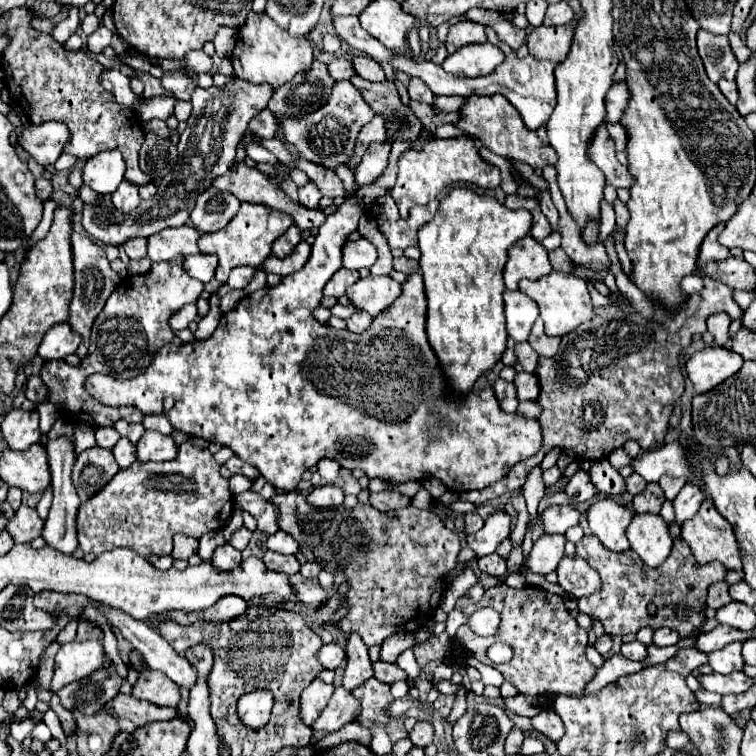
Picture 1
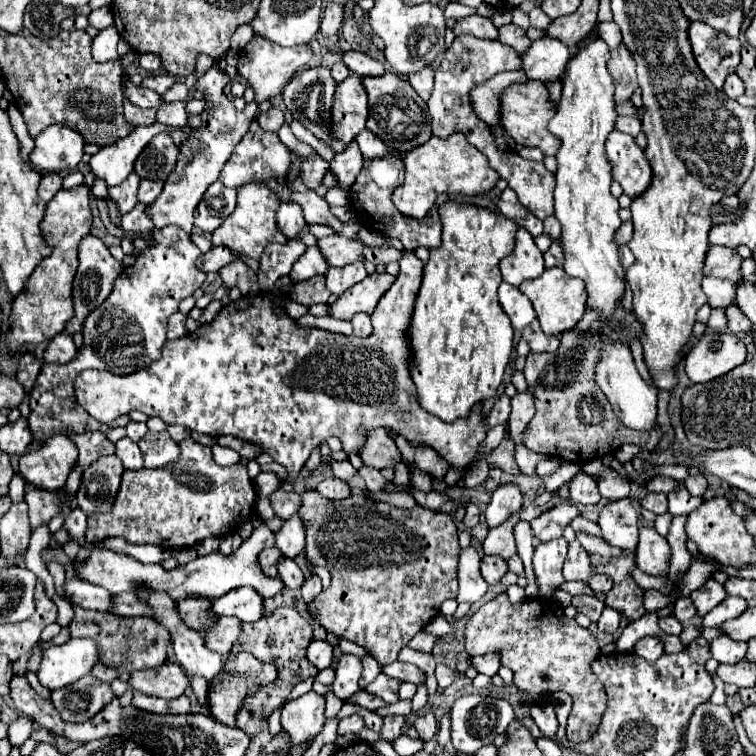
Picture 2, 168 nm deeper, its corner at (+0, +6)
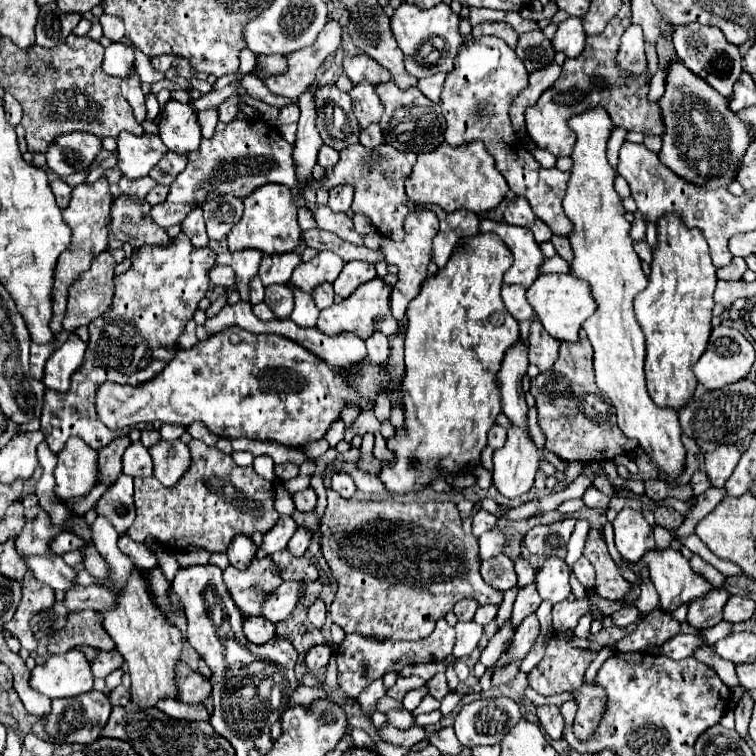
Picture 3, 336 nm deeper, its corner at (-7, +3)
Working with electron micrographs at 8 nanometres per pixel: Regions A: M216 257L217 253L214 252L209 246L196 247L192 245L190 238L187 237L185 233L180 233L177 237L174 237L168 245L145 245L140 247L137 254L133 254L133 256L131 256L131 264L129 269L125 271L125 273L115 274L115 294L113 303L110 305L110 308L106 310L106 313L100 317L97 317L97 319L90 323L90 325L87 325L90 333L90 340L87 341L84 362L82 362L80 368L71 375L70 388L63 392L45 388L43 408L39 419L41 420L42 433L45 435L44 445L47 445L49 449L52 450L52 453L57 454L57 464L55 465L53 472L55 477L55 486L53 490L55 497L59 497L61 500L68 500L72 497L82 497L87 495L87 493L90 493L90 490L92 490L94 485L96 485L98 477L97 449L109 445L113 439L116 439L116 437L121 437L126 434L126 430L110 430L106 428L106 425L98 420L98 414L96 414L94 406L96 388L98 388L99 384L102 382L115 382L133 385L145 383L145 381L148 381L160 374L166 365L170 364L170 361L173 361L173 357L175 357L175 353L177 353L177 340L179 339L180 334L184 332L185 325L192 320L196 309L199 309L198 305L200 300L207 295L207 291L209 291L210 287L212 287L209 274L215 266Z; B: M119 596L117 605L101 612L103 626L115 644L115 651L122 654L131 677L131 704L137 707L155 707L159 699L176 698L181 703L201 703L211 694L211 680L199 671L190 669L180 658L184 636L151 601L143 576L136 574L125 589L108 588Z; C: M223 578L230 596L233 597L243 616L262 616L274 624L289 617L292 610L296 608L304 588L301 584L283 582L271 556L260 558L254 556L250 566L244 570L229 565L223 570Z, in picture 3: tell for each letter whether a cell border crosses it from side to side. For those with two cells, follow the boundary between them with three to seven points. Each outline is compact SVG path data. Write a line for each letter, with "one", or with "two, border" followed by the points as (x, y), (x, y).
A: two, border (96, 450), (79, 436), (72, 435), (56, 453)
B: two, border (180, 660), (173, 667), (176, 689), (175, 697)
C: two, border (283, 582), (264, 598), (258, 609), (259, 615)

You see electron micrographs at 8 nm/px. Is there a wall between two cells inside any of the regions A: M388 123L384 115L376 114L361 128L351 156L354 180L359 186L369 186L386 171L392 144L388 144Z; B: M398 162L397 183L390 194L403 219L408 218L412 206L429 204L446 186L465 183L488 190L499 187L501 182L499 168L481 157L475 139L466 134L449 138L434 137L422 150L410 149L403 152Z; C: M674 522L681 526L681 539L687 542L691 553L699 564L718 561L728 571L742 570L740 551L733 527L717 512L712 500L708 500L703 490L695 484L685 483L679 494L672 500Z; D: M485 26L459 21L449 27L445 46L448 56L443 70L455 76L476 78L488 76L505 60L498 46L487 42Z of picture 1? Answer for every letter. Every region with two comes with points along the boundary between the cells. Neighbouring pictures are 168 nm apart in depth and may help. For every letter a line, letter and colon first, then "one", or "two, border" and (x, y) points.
A: two, border (385, 141), (372, 142), (362, 154), (359, 163), (353, 168)
B: one
C: two, border (706, 497), (700, 503), (695, 513), (681, 526)
D: two, border (486, 41), (462, 45), (448, 54)

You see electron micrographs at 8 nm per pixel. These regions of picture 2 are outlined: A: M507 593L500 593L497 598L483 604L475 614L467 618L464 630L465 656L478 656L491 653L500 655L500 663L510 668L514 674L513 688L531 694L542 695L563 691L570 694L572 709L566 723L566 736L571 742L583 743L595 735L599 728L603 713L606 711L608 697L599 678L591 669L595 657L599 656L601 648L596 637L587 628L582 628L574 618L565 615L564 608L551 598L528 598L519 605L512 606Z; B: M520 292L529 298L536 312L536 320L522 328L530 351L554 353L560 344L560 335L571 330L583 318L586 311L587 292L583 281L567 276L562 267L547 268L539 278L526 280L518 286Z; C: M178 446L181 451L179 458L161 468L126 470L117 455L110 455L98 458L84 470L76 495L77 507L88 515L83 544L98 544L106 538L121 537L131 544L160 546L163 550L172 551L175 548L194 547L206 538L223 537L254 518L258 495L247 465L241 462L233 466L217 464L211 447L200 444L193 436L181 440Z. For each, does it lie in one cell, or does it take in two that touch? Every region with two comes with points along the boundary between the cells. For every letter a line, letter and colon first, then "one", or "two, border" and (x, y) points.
A: one
B: two, border (537, 319), (540, 328), (545, 333), (559, 337)
C: two, border (125, 468), (121, 474), (118, 491), (110, 509), (105, 513), (88, 515)

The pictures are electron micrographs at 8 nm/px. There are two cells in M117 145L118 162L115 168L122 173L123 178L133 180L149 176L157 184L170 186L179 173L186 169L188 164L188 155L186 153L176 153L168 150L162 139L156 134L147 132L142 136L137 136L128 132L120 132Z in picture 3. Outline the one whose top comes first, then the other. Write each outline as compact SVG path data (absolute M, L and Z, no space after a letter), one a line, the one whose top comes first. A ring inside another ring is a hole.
M120 132L117 145L118 162L115 168L123 178L131 180L149 176L150 169L168 151L159 135L148 132L142 136Z
M172 150L166 151L162 159L150 169L149 177L157 184L170 186L179 173L186 169L188 155L186 153L176 153Z

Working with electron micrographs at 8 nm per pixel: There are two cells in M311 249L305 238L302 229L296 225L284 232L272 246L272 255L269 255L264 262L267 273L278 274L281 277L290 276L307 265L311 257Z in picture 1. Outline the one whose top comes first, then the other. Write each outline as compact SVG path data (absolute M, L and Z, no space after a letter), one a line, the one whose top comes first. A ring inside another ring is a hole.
M291 225L291 228L287 229L287 232L284 232L283 236L275 240L272 246L272 255L275 255L278 259L290 256L302 238L304 238L302 229L299 229L296 225Z
M302 238L290 256L278 259L275 255L269 255L265 259L264 268L267 273L278 274L281 277L290 276L290 274L301 270L303 266L307 265L311 257L311 249L312 246L306 242L305 238Z

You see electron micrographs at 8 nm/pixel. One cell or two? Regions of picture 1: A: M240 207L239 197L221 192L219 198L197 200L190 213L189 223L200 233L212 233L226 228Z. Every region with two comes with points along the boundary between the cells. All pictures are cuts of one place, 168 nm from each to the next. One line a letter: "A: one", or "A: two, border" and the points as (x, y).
A: one

